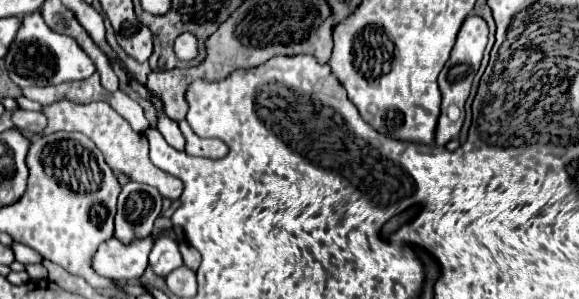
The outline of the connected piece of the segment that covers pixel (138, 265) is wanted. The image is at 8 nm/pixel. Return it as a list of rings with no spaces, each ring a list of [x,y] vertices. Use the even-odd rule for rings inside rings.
[[[154,235],[142,237],[140,241],[132,241],[128,245],[110,237],[98,247],[92,265],[96,273],[114,281],[140,279],[148,267],[148,253],[152,245],[154,245]]]

